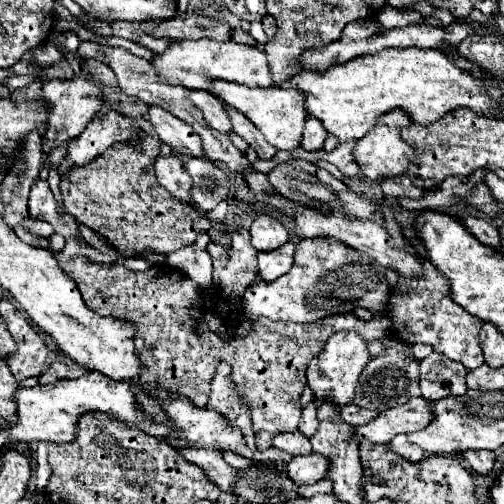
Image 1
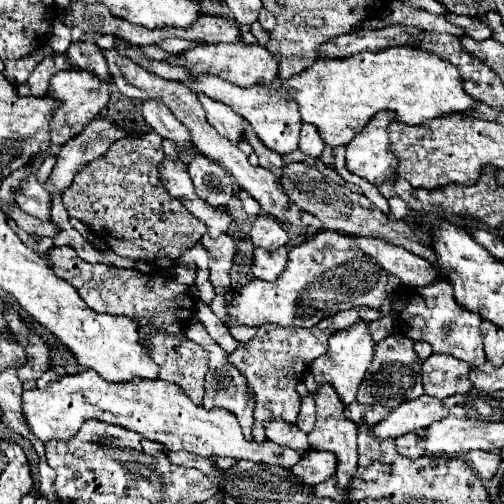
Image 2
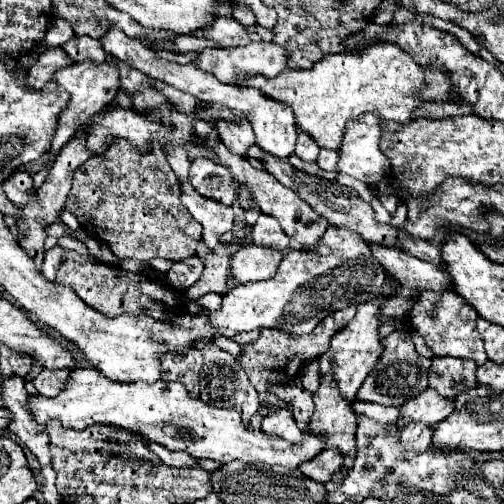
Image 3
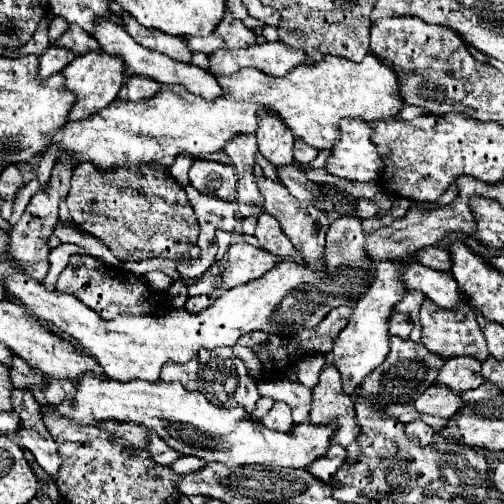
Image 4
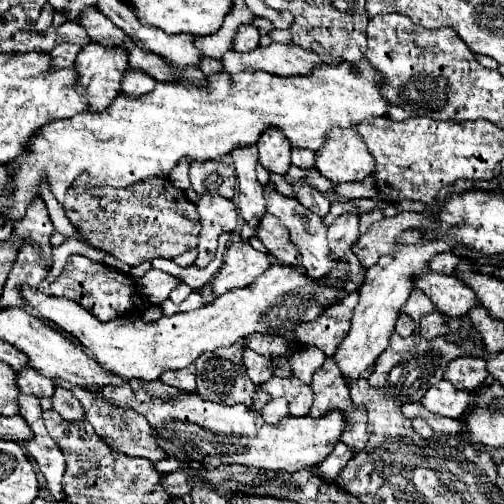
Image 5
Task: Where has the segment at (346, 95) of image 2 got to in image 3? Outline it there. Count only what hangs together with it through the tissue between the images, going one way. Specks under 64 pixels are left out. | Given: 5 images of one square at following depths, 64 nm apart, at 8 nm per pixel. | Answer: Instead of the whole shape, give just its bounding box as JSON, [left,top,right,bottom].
[236,44,426,150]

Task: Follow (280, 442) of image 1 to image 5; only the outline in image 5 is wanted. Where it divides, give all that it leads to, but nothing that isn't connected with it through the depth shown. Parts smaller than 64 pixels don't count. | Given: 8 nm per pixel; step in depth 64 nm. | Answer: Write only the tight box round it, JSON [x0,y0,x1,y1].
[260,398,288,424]

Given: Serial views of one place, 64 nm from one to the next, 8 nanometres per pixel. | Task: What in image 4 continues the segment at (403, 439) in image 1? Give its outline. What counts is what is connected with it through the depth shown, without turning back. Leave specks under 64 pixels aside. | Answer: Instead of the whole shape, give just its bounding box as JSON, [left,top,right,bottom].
[406,420,434,444]

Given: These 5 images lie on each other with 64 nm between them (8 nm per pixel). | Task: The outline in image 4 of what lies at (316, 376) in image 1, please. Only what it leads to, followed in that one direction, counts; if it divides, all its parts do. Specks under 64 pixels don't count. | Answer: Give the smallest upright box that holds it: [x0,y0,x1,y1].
[326,260,406,394]

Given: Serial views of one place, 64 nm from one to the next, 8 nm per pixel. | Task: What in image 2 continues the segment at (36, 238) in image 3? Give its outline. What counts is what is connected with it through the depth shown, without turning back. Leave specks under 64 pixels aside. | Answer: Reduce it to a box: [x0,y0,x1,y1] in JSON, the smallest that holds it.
[44,118,126,202]

